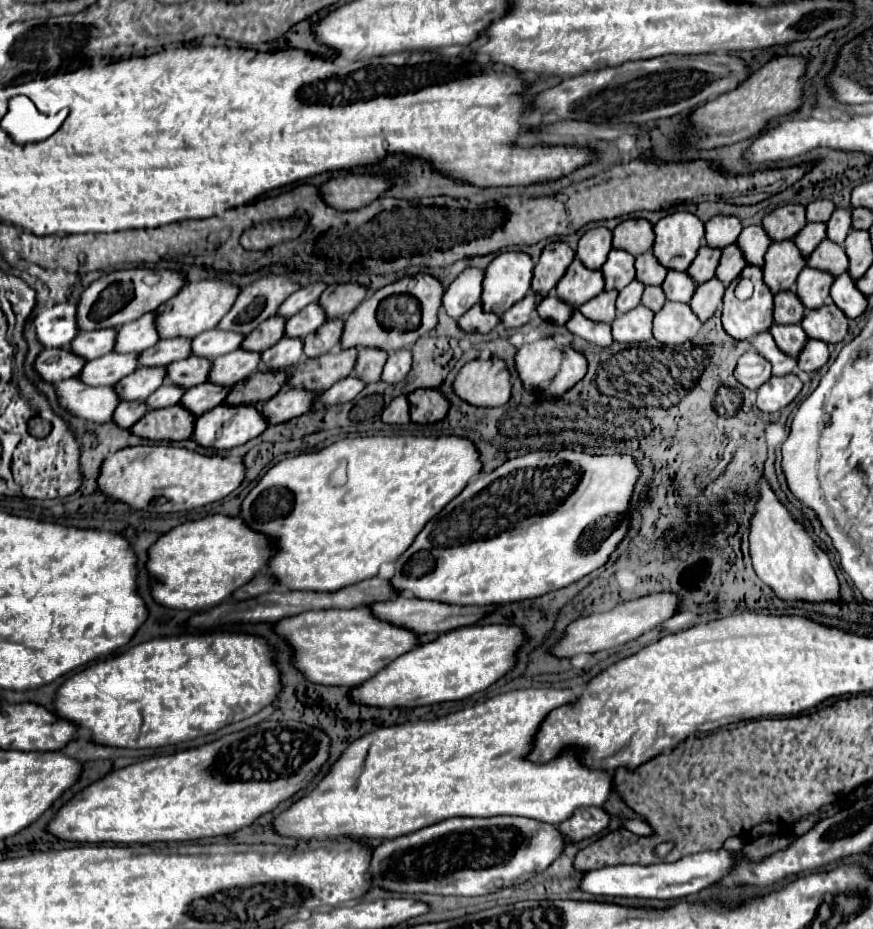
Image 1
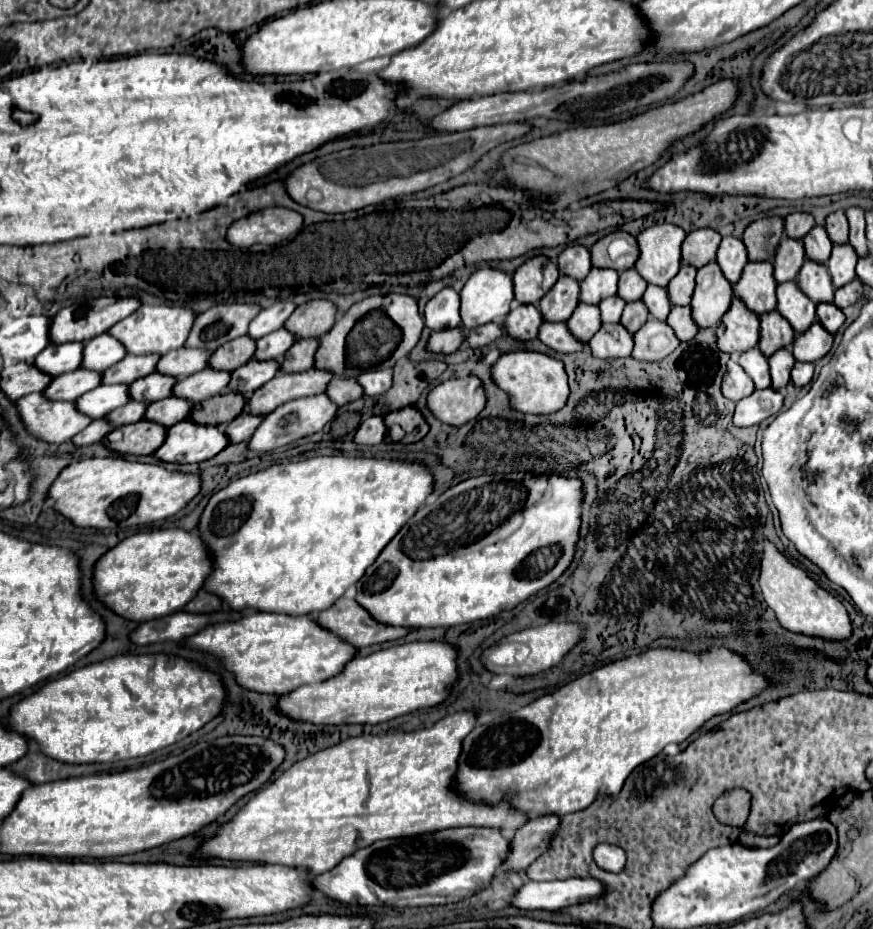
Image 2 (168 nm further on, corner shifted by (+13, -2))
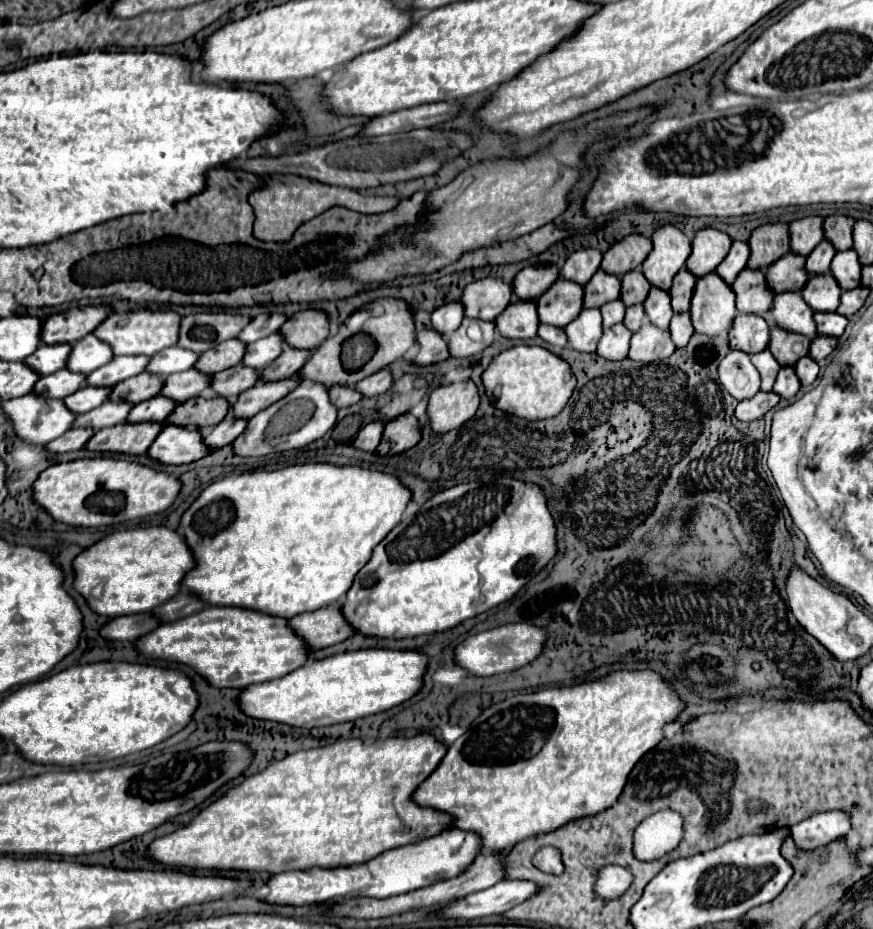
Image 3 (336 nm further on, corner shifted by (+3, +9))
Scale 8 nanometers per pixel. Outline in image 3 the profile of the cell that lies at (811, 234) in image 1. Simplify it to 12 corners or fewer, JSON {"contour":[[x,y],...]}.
{"contour":[[787,253],[767,267],[775,295],[801,291],[809,279],[805,257]]}

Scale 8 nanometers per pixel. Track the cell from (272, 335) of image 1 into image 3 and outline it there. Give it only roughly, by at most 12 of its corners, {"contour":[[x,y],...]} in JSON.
{"contour":[[229,339],[199,355],[195,369],[213,375],[237,365],[245,345]]}

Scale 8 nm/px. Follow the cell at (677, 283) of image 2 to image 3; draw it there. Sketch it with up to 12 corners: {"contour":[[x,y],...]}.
{"contour":[[681,269],[669,289],[675,313],[689,311],[695,277]]}

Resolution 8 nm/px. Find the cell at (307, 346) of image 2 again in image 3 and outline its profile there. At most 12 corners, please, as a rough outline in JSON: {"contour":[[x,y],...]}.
{"contour":[[285,347],[283,355],[261,371],[259,381],[291,379],[309,353]]}

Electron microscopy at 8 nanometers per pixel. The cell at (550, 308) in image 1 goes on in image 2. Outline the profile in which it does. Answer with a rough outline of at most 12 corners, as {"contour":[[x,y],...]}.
{"contour":[[517,304],[505,328],[517,340],[533,340],[543,314],[533,304]]}

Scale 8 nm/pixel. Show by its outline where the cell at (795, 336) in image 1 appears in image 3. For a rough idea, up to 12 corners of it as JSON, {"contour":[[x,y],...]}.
{"contour":[[793,367],[781,369],[773,385],[779,397],[797,395],[799,379]]}

